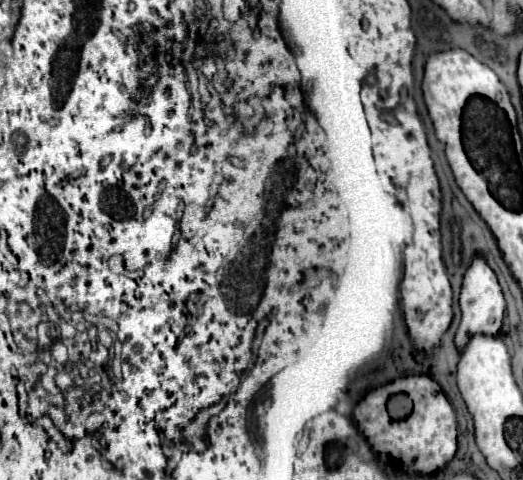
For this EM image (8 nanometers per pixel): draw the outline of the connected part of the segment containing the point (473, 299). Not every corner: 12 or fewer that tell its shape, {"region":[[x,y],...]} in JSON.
{"region":[[475,255],[459,297],[461,349],[473,335],[495,335],[505,299],[495,271]]}

